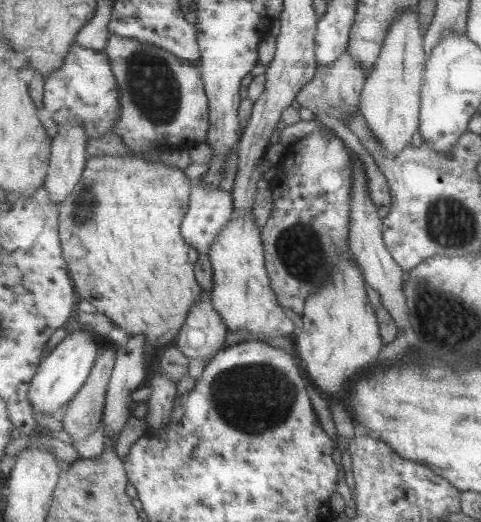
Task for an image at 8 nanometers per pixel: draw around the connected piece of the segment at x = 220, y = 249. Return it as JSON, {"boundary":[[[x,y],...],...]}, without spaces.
{"boundary":[[[235,211],[226,229],[215,238],[208,254],[213,268],[211,303],[221,316],[225,328],[247,340],[283,338],[296,328],[279,305],[271,287],[264,253],[262,235],[255,225],[255,216],[251,212]]]}

